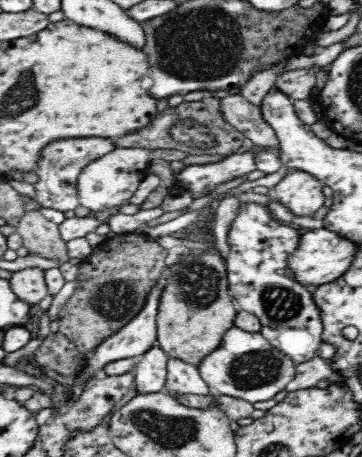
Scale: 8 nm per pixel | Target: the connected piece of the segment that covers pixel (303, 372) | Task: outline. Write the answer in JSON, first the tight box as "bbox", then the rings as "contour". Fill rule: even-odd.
{"bbox":[285,354,344,392],"contour":[[[314,354],[311,359],[296,363],[295,376],[285,390],[293,392],[316,387],[317,383],[325,378],[330,378],[332,383],[344,382],[339,374],[333,373],[325,364],[325,358]]]}

